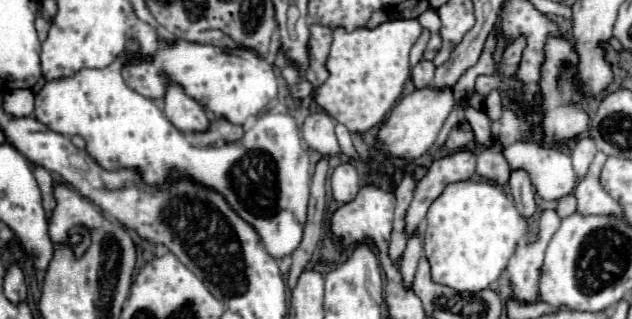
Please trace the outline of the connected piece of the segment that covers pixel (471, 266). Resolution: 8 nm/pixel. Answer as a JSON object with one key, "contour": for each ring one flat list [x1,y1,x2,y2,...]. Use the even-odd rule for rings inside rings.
{"contour":[[460,181,460,183,448,185,428,209,426,229,422,235,424,255,430,263,432,281,452,287,456,291,476,293,486,289,492,281,500,277,500,273,504,271,504,267,508,265,508,259,516,249,516,243,524,239,526,233,528,233,526,219,518,213,518,209,514,207,514,201,510,199,510,195,506,195,504,187,492,185,486,181]]}

